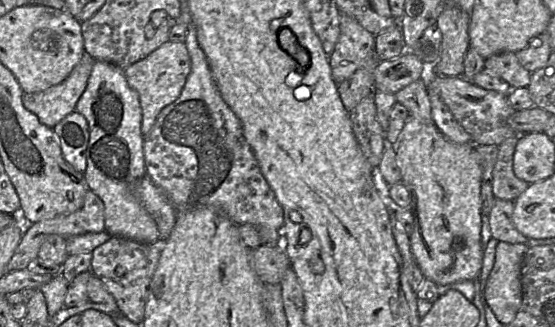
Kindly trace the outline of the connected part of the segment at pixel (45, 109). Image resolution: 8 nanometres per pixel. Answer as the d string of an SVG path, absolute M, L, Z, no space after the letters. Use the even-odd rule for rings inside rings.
M85 51L80 62L62 83L40 92L24 93L24 107L36 115L42 124L54 128L75 111L87 87L94 63L95 59Z

